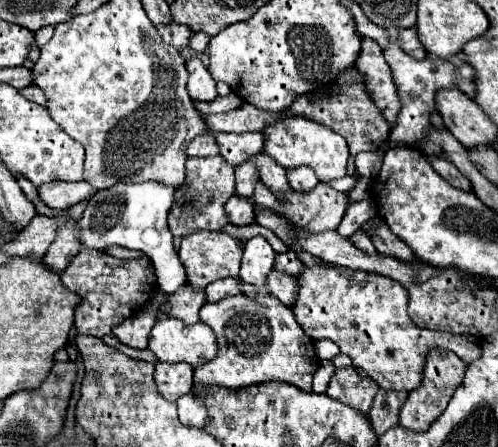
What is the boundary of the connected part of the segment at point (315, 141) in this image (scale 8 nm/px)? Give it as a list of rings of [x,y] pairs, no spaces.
[[[285,112],[273,126],[263,130],[263,136],[265,136],[265,152],[283,168],[295,168],[303,164],[311,166],[321,182],[331,182],[347,174],[349,146],[345,138],[333,130],[327,130],[327,126],[319,122]]]

